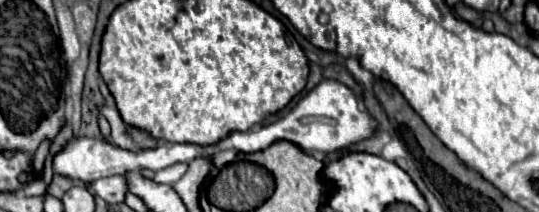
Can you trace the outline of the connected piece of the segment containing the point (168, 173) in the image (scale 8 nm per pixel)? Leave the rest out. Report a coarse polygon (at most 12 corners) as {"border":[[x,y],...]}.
{"border":[[186,163],[156,173],[154,183],[175,183],[186,173]]}

